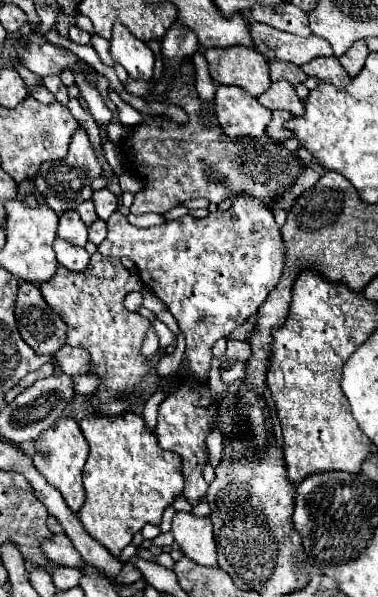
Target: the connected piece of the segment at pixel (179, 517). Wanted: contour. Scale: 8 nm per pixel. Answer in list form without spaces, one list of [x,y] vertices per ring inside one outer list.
[[[177,512],[173,518],[171,532],[181,552],[189,556],[193,562],[203,566],[217,564],[213,522],[209,516],[195,516],[193,512]]]

